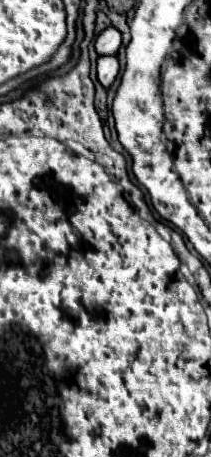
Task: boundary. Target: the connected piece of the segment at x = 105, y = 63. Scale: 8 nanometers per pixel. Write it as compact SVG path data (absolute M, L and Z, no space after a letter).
M101 55L97 59L97 77L99 77L103 87L109 87L115 81L117 73L119 73L119 59L117 59L117 55Z

